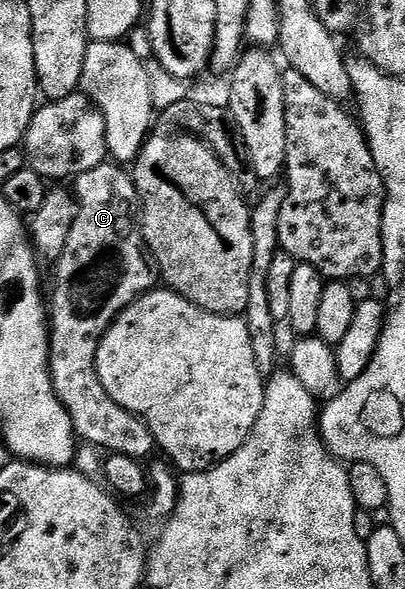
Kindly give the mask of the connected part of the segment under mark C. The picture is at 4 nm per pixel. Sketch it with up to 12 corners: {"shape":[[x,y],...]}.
{"shape":[[120,164],[75,178],[55,263],[49,373],[73,429],[146,459],[148,425],[97,352],[158,284]]}

